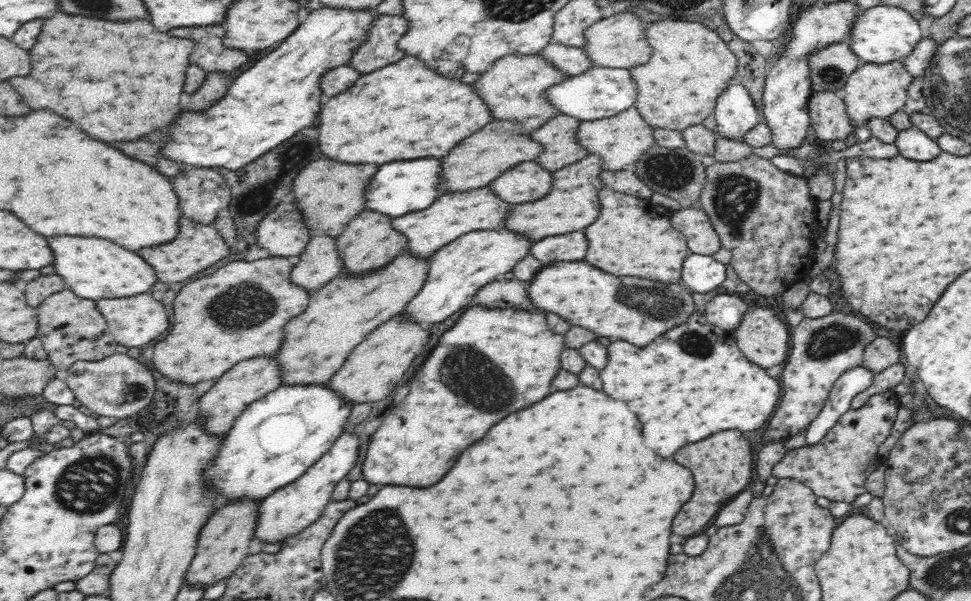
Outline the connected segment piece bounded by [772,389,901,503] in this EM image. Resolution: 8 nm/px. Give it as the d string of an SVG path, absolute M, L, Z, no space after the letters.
M895 389L870 397L860 408L851 408L845 412L828 431L822 444L788 451L782 462L774 466L772 477L778 480L782 478L798 480L812 489L817 497L823 496L830 502L854 502L856 497L864 494L865 491L852 492L852 480L854 480L852 470L854 476L866 474L867 478L868 468L871 469L870 473L874 472L880 464L879 448L890 436L900 406L900 395Z

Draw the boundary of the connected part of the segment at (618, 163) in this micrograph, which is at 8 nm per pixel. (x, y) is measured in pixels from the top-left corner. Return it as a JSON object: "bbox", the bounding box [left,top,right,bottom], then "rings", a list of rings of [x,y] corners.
{"bbox":[577,107,656,171],"rings":[[[635,107],[610,118],[582,121],[577,132],[577,141],[589,150],[590,155],[597,154],[604,159],[605,170],[614,171],[623,171],[629,164],[636,164],[649,148],[656,145],[654,127],[644,120]]]}

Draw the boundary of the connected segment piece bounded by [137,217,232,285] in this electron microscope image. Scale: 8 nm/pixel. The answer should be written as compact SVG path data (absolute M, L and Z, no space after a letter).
M188 217L180 219L180 234L174 242L162 244L156 248L144 248L137 252L150 266L155 268L157 280L171 285L173 282L188 280L191 276L202 272L218 261L232 254L230 242L224 241L218 229L212 225L205 225Z

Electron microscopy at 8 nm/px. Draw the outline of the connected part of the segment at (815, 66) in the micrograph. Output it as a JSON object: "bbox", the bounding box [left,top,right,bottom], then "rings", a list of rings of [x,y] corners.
{"bbox":[811,43,860,92],"rings":[[[848,43],[830,45],[811,60],[814,92],[840,90],[850,75],[860,67],[859,56]]]}

